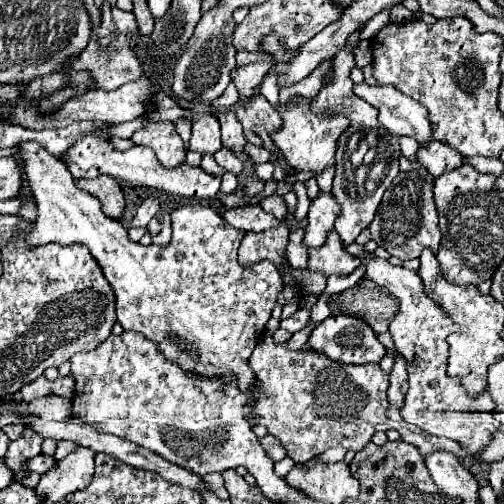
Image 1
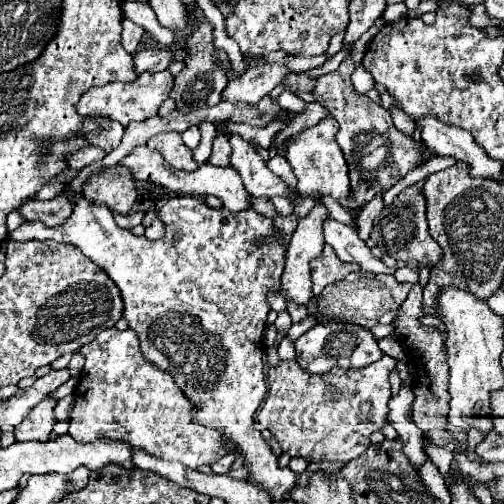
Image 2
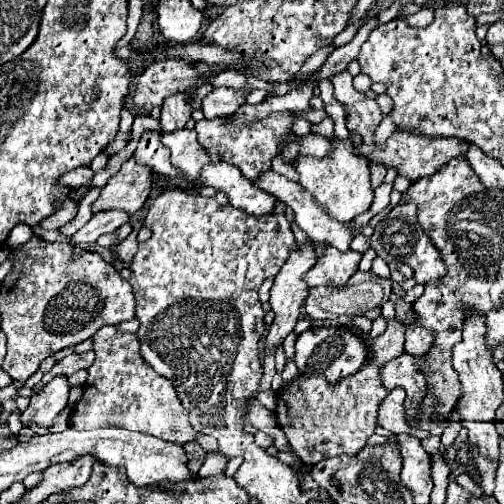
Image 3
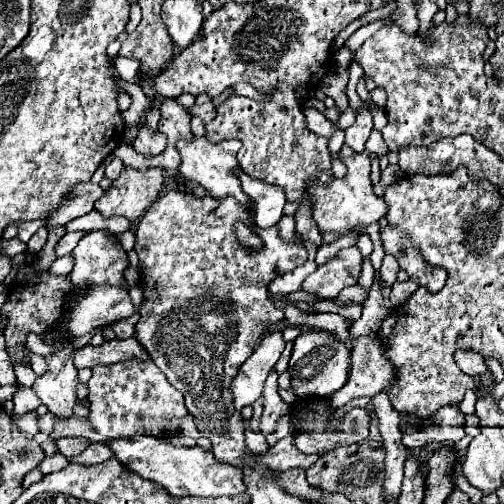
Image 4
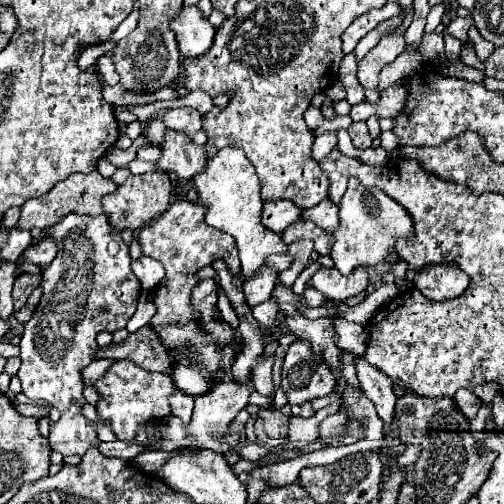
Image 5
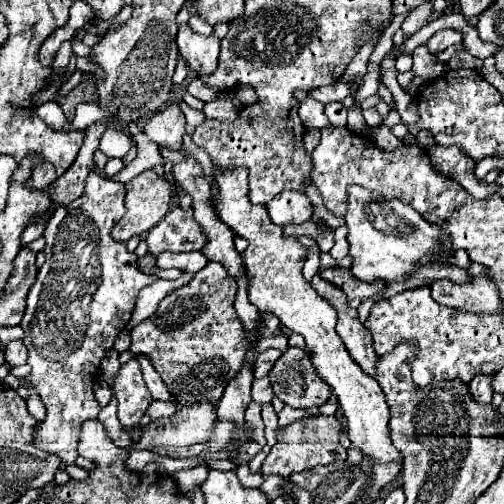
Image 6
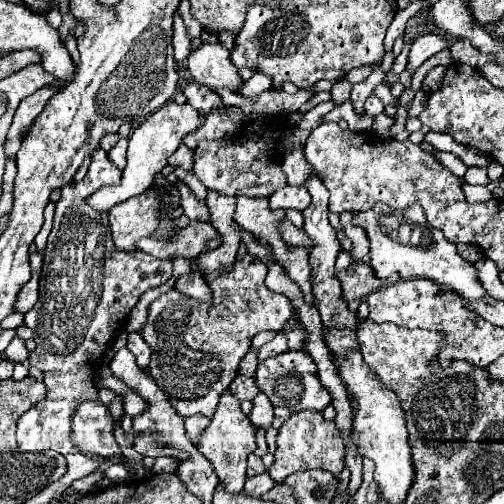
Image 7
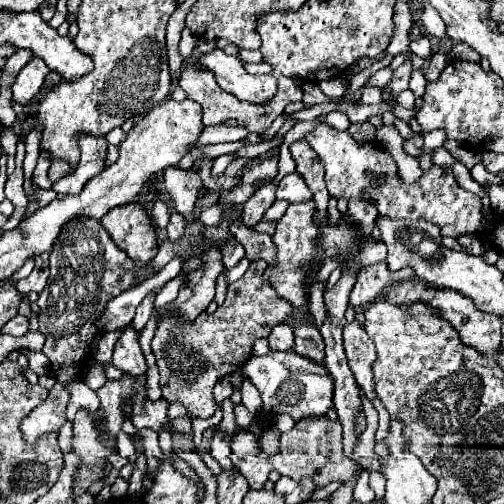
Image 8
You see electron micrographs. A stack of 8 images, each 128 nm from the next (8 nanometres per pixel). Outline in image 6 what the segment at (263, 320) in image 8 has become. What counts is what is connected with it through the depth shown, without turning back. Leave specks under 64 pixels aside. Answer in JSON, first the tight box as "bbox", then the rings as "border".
{"bbox":[128,262,248,406],"border":[[[208,262],[206,268],[202,268],[190,284],[168,294],[160,302],[154,316],[150,316],[148,320],[144,320],[136,328],[132,328],[132,344],[128,350],[134,356],[144,354],[150,358],[154,370],[162,376],[168,390],[182,406],[192,406],[192,404],[198,404],[204,400],[218,404],[220,396],[224,394],[226,384],[242,368],[248,342],[246,342],[242,324],[234,310],[234,296],[236,296],[236,280],[224,272],[222,264]]]}

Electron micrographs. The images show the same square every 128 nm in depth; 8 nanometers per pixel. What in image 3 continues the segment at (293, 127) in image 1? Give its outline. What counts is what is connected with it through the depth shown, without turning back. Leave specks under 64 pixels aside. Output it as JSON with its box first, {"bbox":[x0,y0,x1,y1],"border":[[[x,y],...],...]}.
{"bbox":[294,138,372,222],"border":[[[332,138],[332,152],[324,156],[324,160],[314,160],[310,156],[298,156],[294,168],[298,172],[298,182],[304,190],[308,190],[316,202],[320,202],[326,212],[338,222],[348,222],[354,216],[366,212],[372,204],[372,186],[370,186],[370,168],[368,160],[358,156],[350,140]]]}

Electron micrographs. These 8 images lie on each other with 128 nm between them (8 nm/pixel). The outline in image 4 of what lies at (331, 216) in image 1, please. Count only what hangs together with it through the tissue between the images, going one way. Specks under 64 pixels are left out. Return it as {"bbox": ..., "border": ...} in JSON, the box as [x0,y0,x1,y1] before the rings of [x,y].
{"bbox":[232,330,284,410],"border":[[[274,330],[262,336],[260,346],[252,352],[252,356],[242,364],[238,376],[232,382],[232,394],[234,394],[234,406],[242,410],[242,406],[254,404],[260,398],[260,392],[264,388],[264,380],[268,372],[274,368],[276,360],[284,352],[284,340],[282,330]]]}

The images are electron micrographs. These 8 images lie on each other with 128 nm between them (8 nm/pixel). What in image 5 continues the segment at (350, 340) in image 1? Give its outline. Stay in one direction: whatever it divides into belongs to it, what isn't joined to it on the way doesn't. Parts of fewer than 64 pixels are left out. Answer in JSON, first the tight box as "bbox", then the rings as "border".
{"bbox":[282,340,336,406],"border":[[[296,340],[284,358],[282,388],[286,390],[288,404],[300,406],[314,398],[328,396],[336,388],[332,368],[322,362],[322,356],[312,352],[306,340]]]}

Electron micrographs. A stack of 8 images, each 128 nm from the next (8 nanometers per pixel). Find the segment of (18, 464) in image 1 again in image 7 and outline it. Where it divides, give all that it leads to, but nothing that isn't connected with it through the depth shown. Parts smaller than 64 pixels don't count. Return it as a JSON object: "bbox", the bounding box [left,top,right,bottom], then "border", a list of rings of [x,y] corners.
{"bbox":[18,148,172,454],"border":[[[98,148],[92,152],[92,164],[88,168],[88,174],[82,182],[76,182],[74,186],[62,186],[62,198],[56,204],[54,214],[54,226],[48,236],[48,246],[44,252],[44,266],[40,274],[40,292],[38,302],[34,308],[24,314],[24,324],[34,332],[36,348],[30,352],[28,362],[30,366],[36,366],[44,374],[44,384],[48,388],[46,398],[36,404],[36,408],[30,408],[20,420],[18,420],[18,448],[22,452],[44,452],[54,450],[60,454],[78,452],[78,448],[72,442],[72,412],[76,410],[76,404],[82,404],[84,400],[98,400],[96,384],[94,384],[95,370],[100,366],[100,358],[104,358],[106,344],[114,340],[114,336],[124,330],[126,318],[132,312],[132,308],[138,304],[140,296],[156,288],[172,278],[172,262],[170,260],[158,260],[144,252],[124,252],[118,250],[110,236],[110,224],[108,224],[108,212],[96,212],[86,198],[92,196],[102,186],[120,184],[122,172],[108,160],[106,152]]]}

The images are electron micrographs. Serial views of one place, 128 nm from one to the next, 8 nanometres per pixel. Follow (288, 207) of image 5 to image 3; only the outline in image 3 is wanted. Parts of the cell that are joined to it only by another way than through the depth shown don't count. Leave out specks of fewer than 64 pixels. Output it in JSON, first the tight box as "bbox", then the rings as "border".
{"bbox":[188,162,276,216],"border":[[[228,162],[208,164],[196,180],[188,182],[194,186],[212,186],[224,192],[234,208],[246,210],[252,216],[264,216],[274,210],[276,198],[256,188],[248,178],[242,176],[242,172],[236,166]]]}

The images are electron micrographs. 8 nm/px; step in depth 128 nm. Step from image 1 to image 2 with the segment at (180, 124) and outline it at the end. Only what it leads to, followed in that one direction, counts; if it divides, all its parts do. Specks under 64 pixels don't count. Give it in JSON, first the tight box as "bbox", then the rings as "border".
{"bbox":[182,126,201,150],"border":[[[191,126],[182,133],[184,144],[191,150],[194,150],[200,143],[201,133],[197,126]]]}

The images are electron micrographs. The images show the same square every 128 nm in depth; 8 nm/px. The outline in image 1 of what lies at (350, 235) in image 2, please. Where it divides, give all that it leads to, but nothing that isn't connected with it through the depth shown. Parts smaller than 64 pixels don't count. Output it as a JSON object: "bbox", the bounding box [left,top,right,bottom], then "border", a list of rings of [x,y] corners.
{"bbox":[344,242,500,454],"border":[[[356,242],[344,248],[348,254],[358,256],[366,264],[366,276],[372,282],[386,288],[392,296],[400,300],[400,310],[392,320],[388,332],[392,334],[396,352],[400,352],[408,362],[410,388],[406,392],[406,400],[401,409],[402,417],[428,434],[457,441],[468,453],[478,454],[489,444],[494,432],[500,427],[500,422],[494,418],[492,410],[496,408],[496,404],[488,396],[488,390],[480,392],[480,396],[468,396],[460,380],[456,380],[456,376],[446,374],[448,362],[446,336],[450,334],[450,316],[440,308],[440,304],[426,296],[424,284],[416,272],[402,266],[392,266],[388,264],[388,260],[376,256],[374,258],[360,256],[364,248],[358,246]]]}

